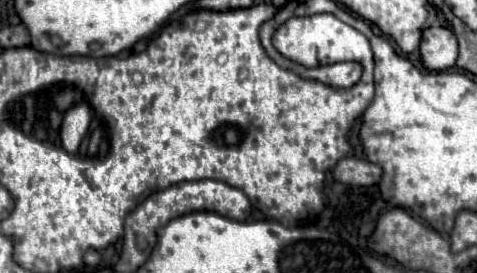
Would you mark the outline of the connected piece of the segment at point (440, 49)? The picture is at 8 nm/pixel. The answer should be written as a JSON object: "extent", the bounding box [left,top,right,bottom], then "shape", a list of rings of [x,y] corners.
{"extent":[419,26,457,70],"shape":[[[431,26],[423,30],[419,52],[427,70],[449,70],[457,60],[457,38],[443,26]]]}

